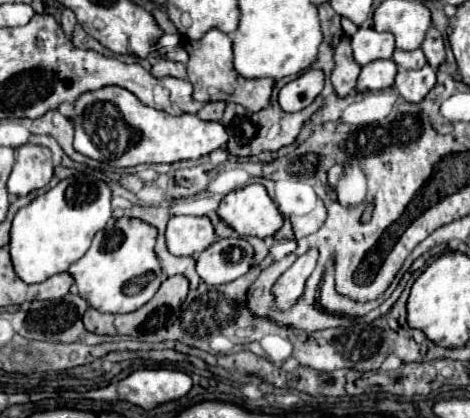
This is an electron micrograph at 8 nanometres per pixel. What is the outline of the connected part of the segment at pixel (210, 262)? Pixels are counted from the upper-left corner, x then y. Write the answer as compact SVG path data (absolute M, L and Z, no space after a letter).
M217 239L209 249L195 257L199 277L209 285L229 283L249 271L253 265L253 247L245 239Z

